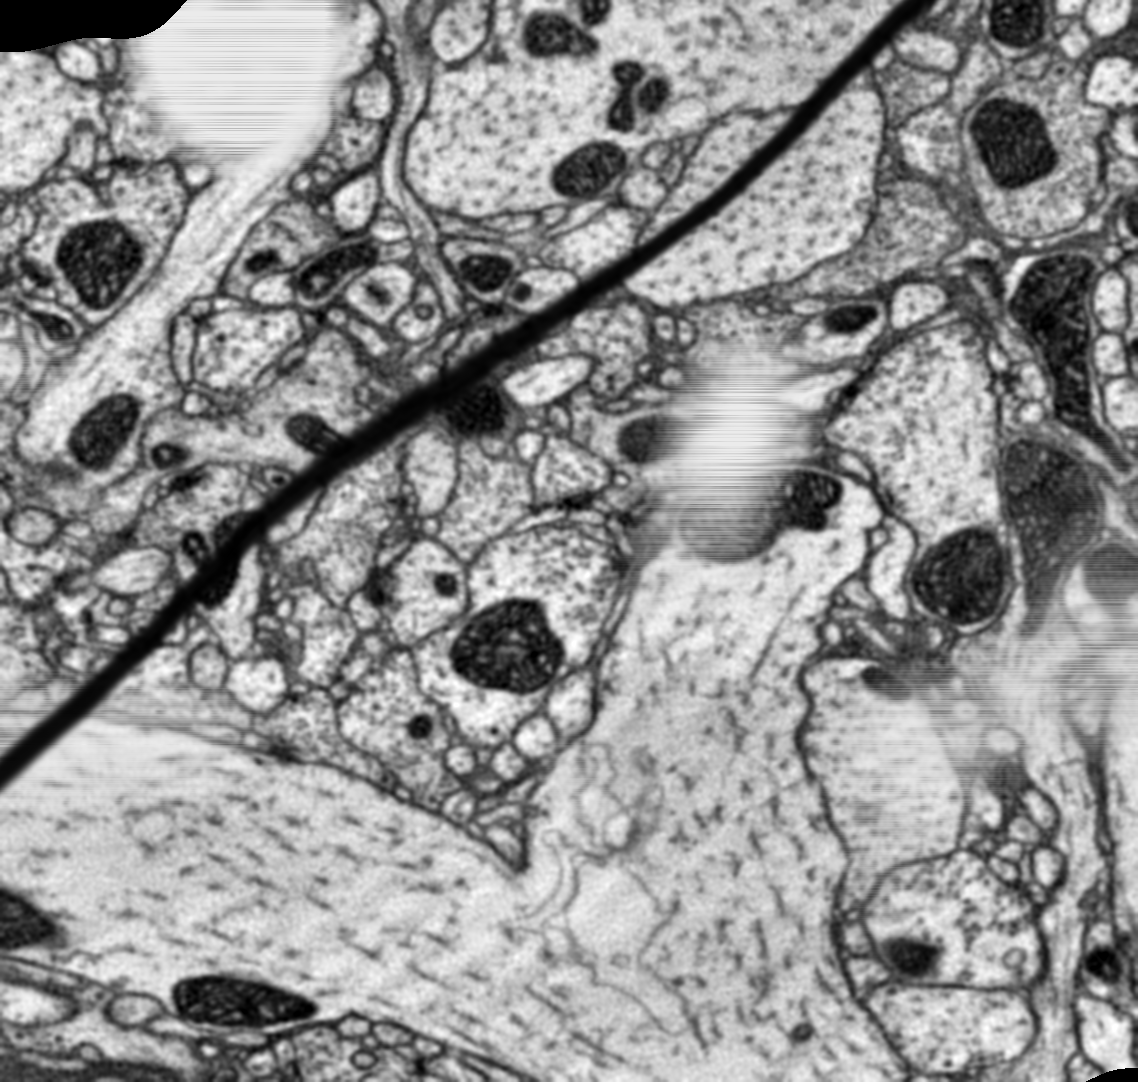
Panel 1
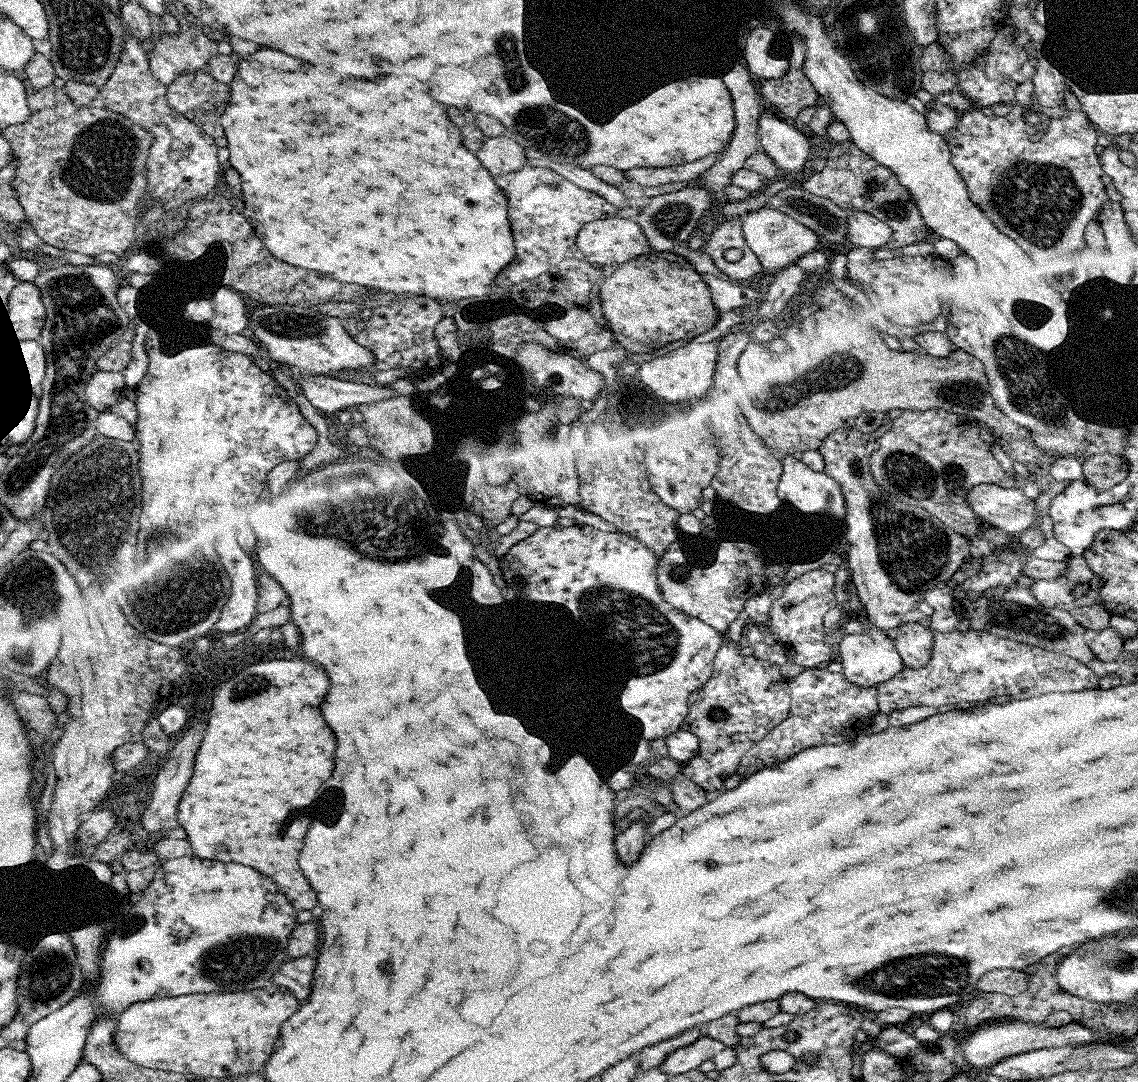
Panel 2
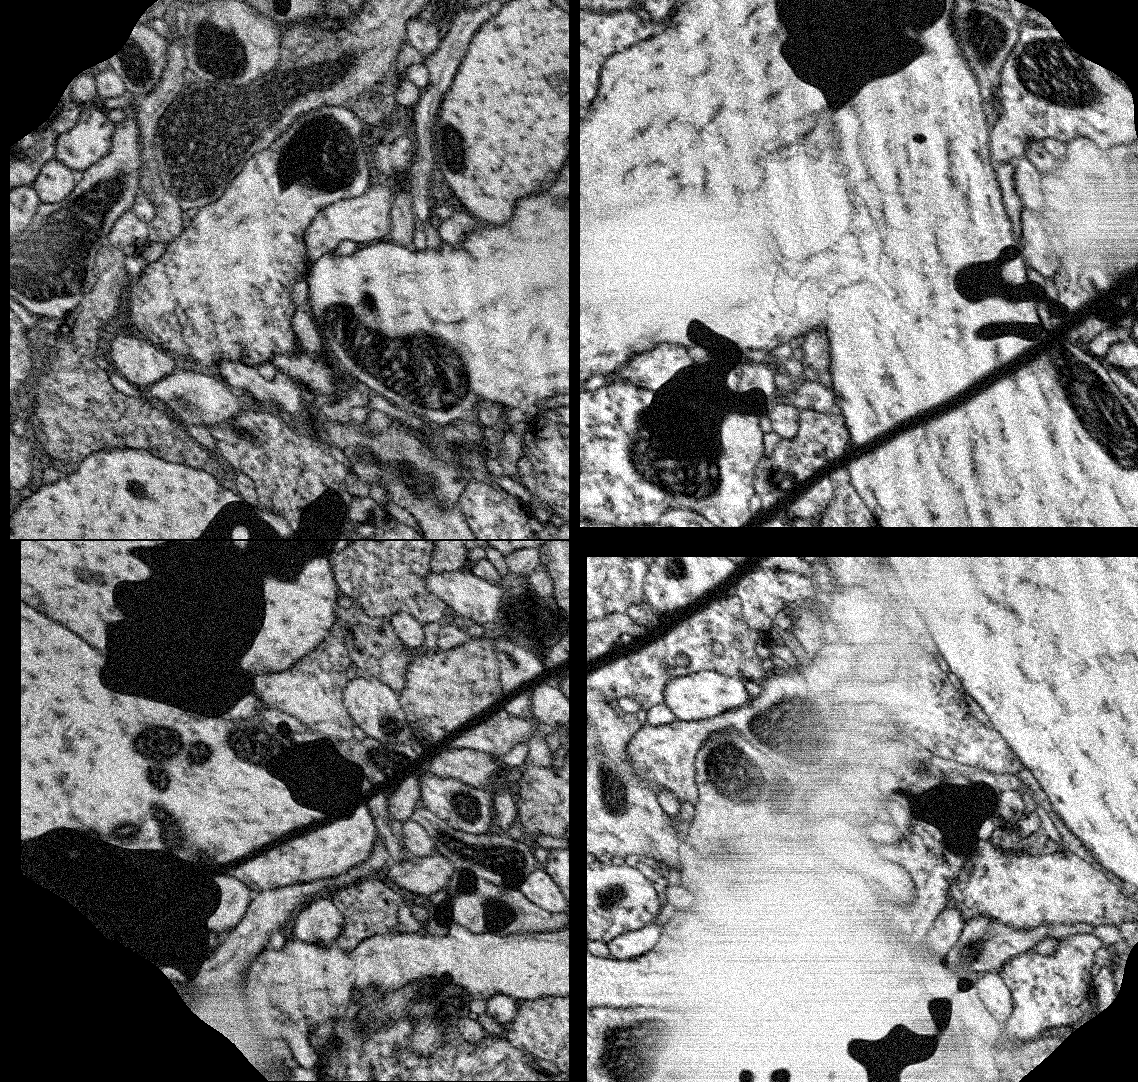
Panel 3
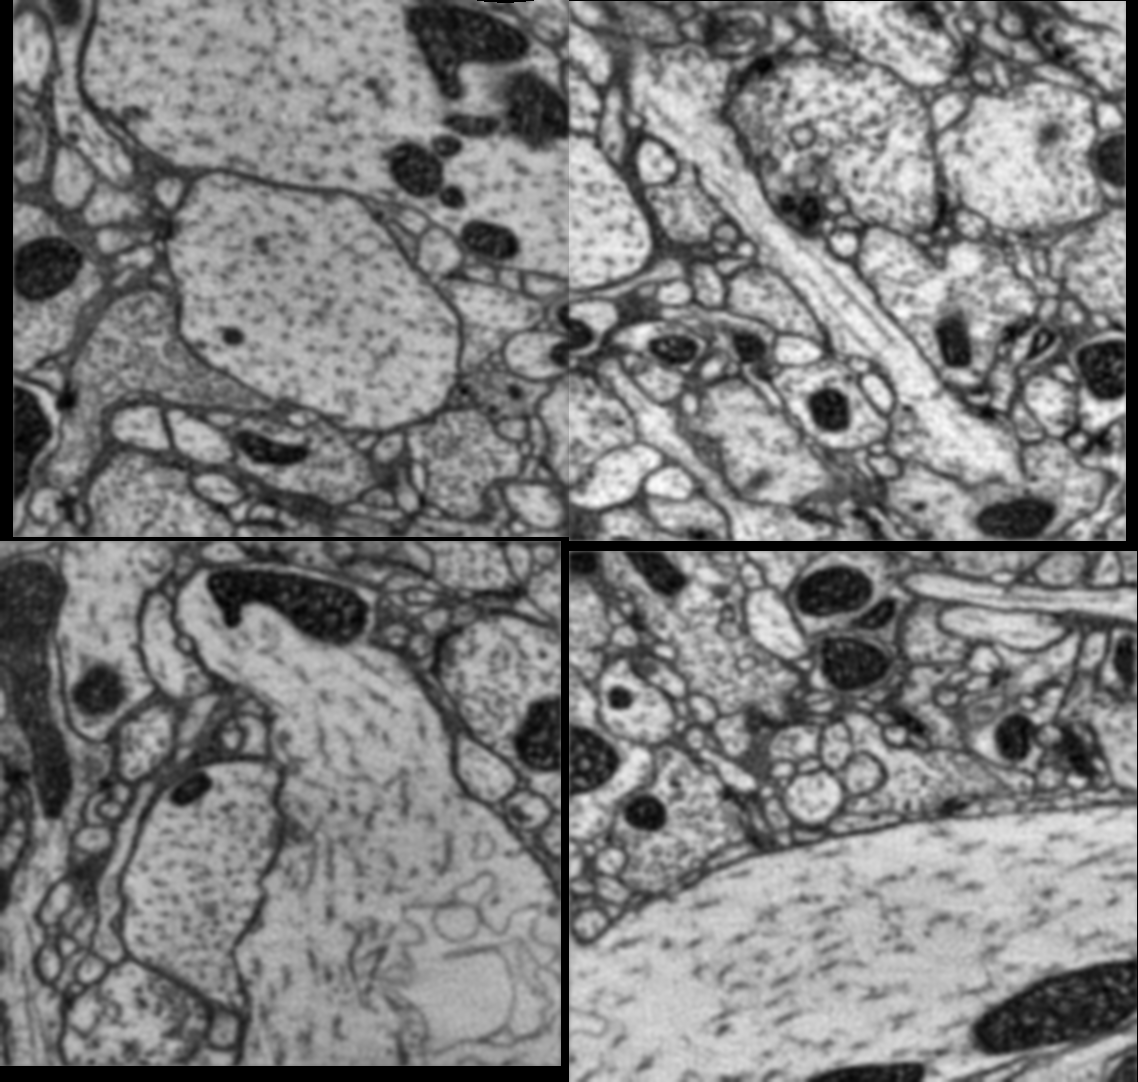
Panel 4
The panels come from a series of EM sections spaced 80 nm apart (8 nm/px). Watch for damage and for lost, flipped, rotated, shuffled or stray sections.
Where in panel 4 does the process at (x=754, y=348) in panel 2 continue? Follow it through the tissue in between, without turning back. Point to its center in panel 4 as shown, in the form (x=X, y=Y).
(x=674, y=483)

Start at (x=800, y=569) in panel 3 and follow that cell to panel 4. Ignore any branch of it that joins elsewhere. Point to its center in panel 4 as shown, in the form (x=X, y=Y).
(x=739, y=780)

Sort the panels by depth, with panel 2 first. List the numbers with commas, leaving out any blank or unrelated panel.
2, 1, 3, 4

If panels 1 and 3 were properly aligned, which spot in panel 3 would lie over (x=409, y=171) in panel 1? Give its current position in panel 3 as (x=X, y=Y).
(x=356, y=852)

